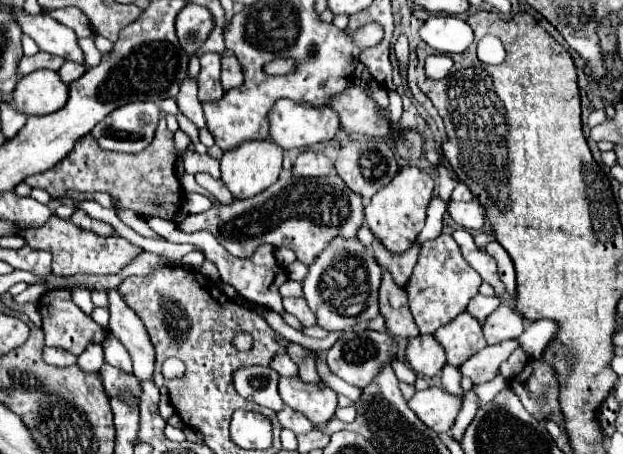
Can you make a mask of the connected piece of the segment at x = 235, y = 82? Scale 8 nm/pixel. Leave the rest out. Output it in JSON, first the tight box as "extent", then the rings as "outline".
{"extent":[222,53,244,89],"outline":[[[232,53],[222,55],[222,87],[224,89],[238,87],[242,79],[244,79],[244,73],[242,73],[240,61]]]}

